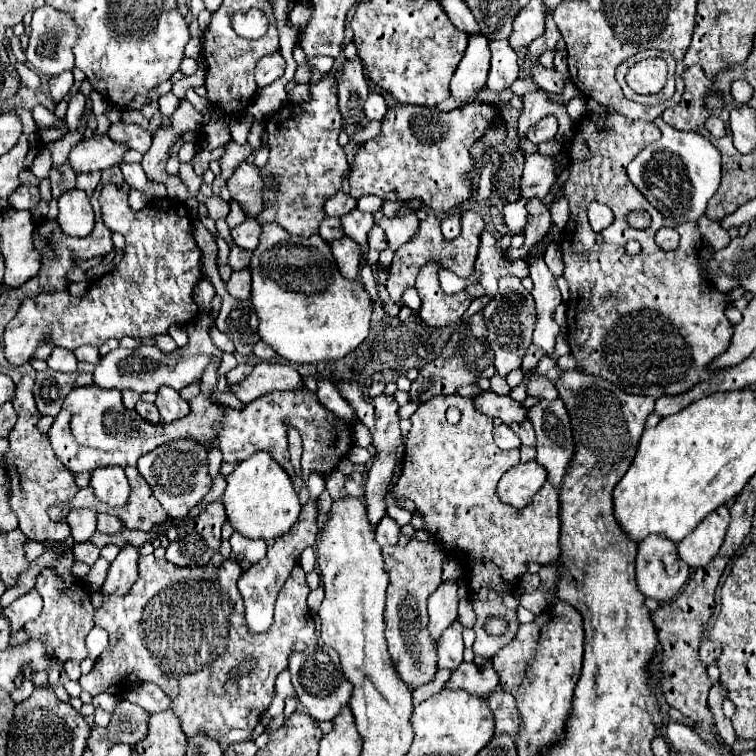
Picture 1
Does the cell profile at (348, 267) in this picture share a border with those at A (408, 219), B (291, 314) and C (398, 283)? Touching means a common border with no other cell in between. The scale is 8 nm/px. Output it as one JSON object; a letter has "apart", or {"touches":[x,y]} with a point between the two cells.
{"A":"apart","B":{"touches":[338,267]},"C":"apart"}

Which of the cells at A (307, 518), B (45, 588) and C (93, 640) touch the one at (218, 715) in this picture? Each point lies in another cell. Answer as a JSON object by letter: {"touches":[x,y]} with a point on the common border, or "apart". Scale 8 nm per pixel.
{"A":{"touches":[274,603]},"B":{"touches":[93,618]},"C":{"touches":[108,639]}}

